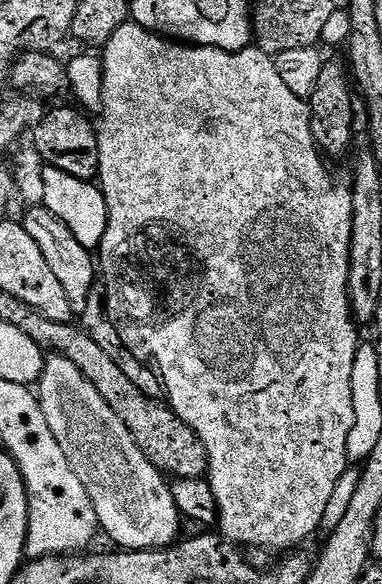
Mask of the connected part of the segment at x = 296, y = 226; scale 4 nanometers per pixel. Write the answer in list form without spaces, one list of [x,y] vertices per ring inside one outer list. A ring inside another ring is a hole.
[[[131,21],[123,23],[116,30],[114,37],[105,43],[102,48],[102,62],[104,64],[104,76],[102,77],[102,110],[99,112],[98,130],[98,157],[100,158],[100,173],[98,186],[106,197],[106,209],[108,220],[106,221],[106,237],[102,237],[98,248],[98,271],[102,276],[102,282],[108,294],[108,315],[112,318],[114,329],[118,329],[118,337],[122,337],[122,345],[134,353],[134,357],[147,361],[160,377],[163,394],[166,402],[172,408],[173,413],[179,417],[206,445],[206,457],[208,458],[208,474],[206,476],[210,489],[214,491],[214,501],[218,505],[218,531],[229,543],[240,549],[248,547],[261,547],[264,551],[280,551],[288,553],[299,548],[306,539],[314,536],[320,530],[322,513],[326,513],[326,505],[330,496],[334,493],[334,485],[338,485],[338,477],[349,470],[350,460],[346,441],[350,437],[350,429],[354,425],[354,403],[352,390],[350,389],[350,377],[354,377],[354,357],[362,342],[359,335],[358,324],[352,317],[352,306],[348,296],[348,278],[350,277],[350,233],[354,221],[354,205],[352,204],[352,188],[347,182],[339,183],[328,172],[329,164],[325,156],[314,141],[312,132],[312,108],[307,98],[301,98],[295,94],[282,81],[281,74],[276,68],[276,60],[273,56],[261,51],[255,45],[242,48],[241,51],[223,51],[213,47],[197,47],[179,41],[173,41],[165,36],[157,35],[155,31],[148,31],[142,25]]]

